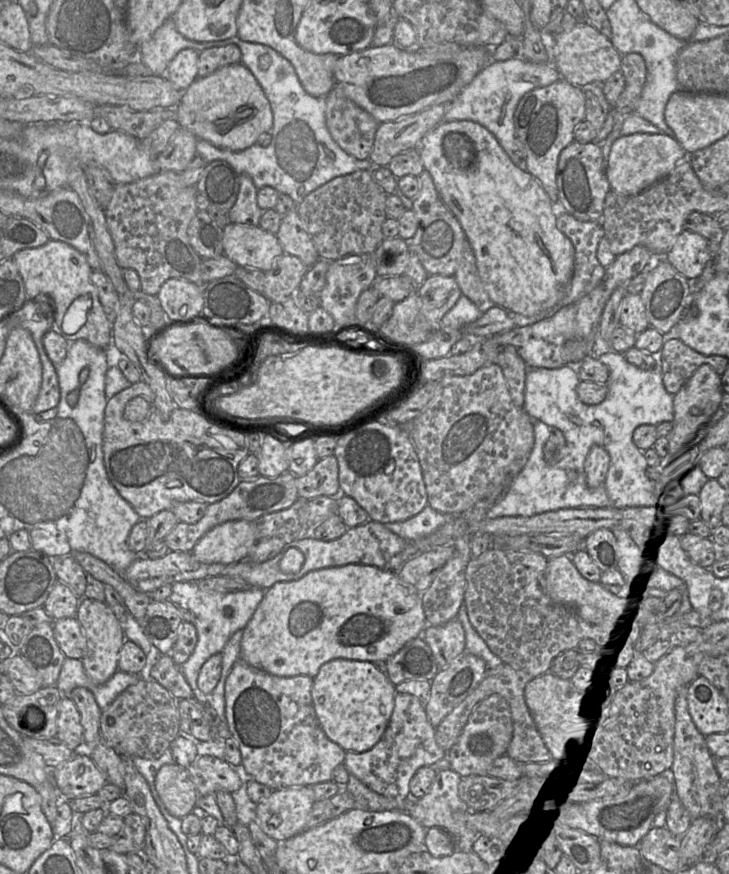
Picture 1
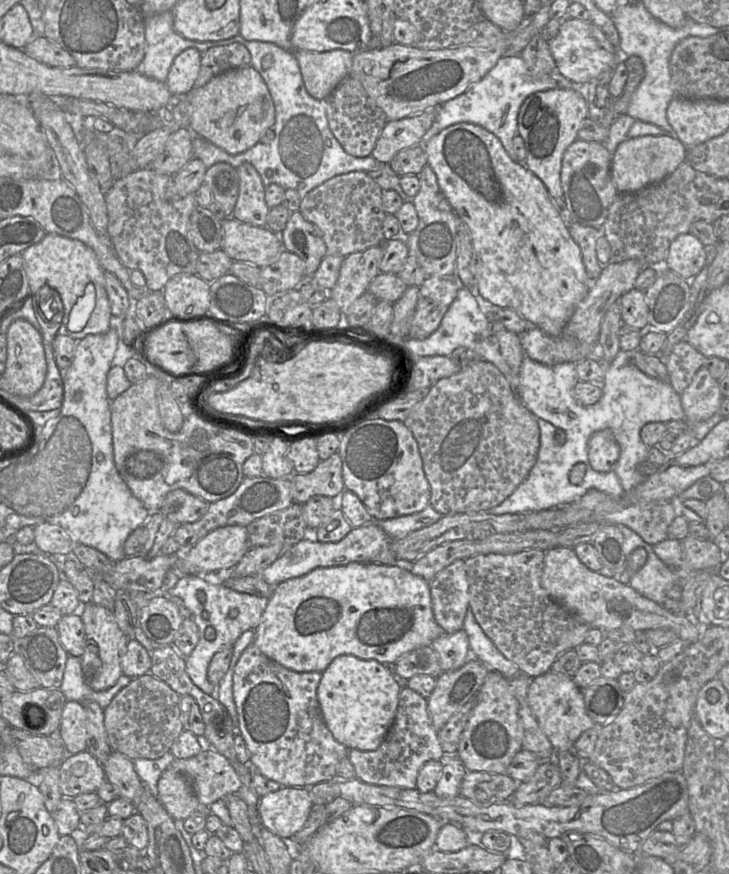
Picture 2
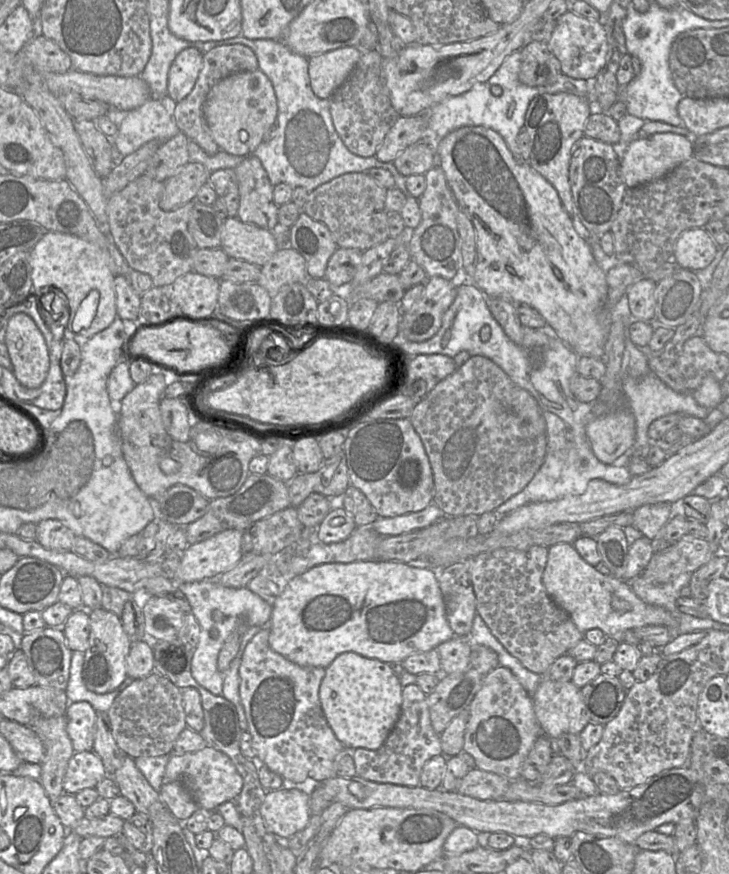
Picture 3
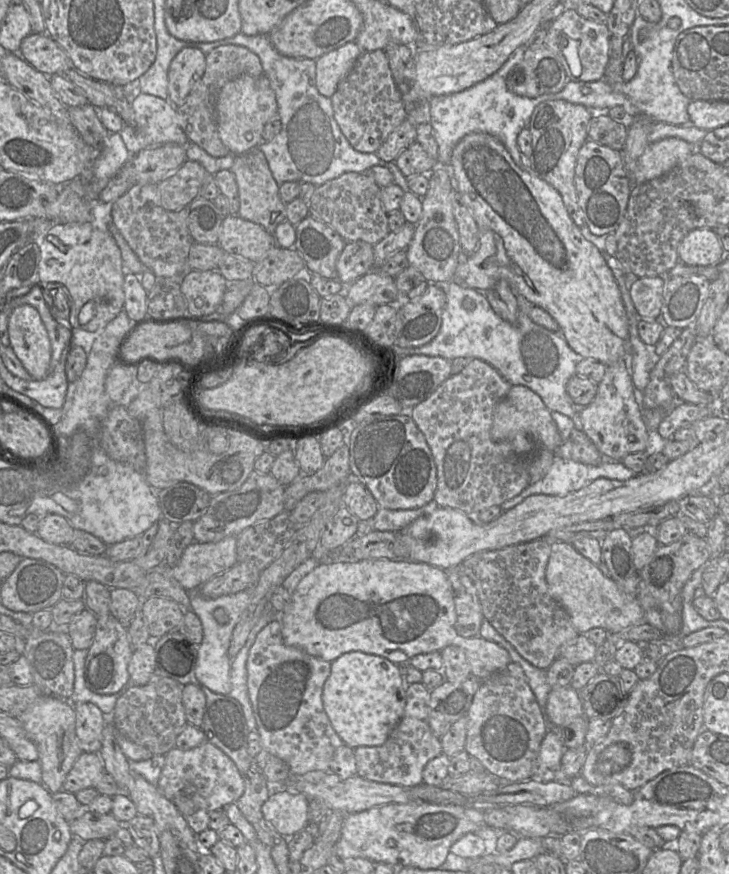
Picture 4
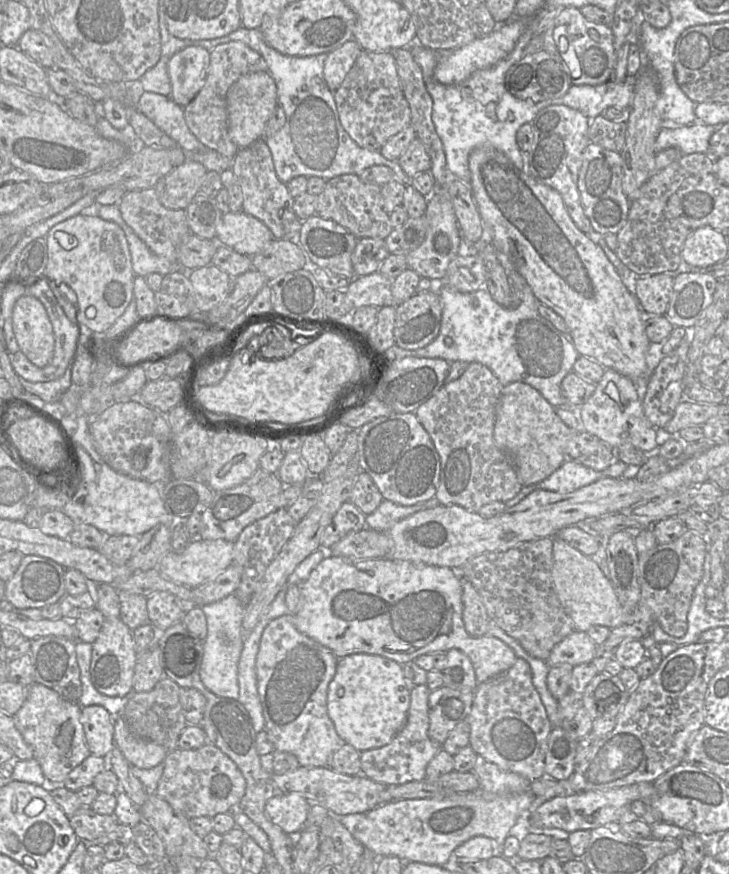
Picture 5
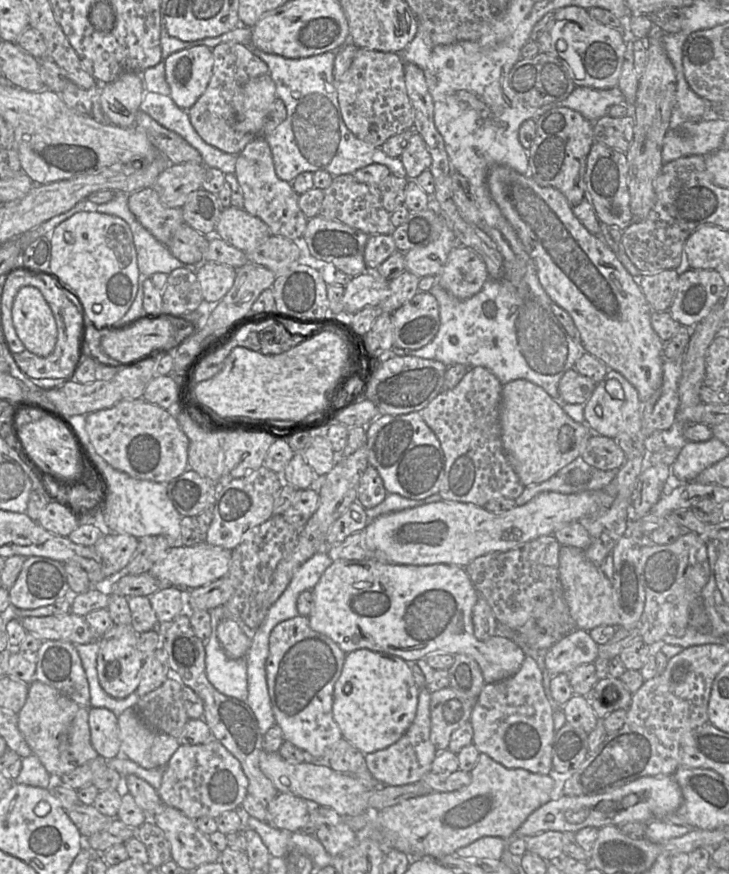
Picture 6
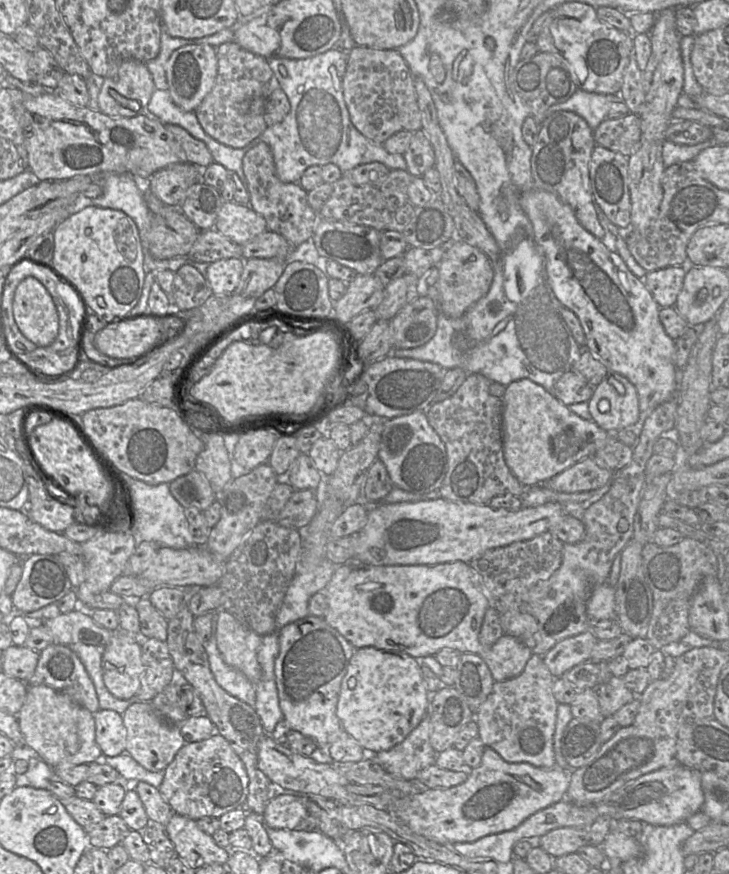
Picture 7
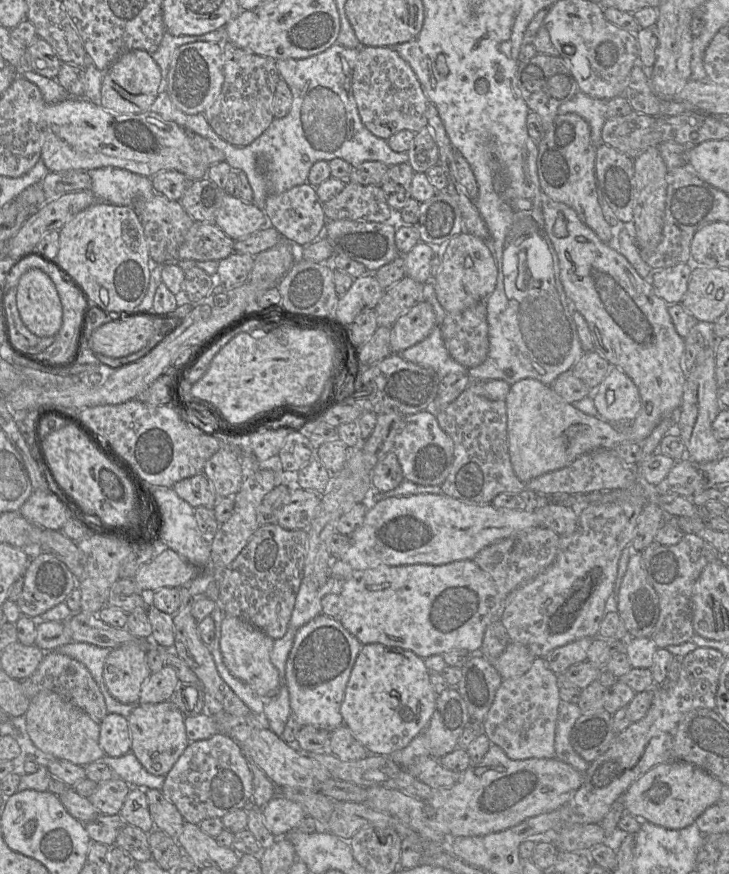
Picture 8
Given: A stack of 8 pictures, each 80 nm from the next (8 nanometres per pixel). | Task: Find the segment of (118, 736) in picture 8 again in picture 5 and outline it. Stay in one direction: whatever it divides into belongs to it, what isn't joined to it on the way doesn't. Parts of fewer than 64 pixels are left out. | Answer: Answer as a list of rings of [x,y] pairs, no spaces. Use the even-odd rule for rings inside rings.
[[[102,706],[82,707],[80,721],[92,755],[104,757],[115,747],[114,719],[115,717]]]

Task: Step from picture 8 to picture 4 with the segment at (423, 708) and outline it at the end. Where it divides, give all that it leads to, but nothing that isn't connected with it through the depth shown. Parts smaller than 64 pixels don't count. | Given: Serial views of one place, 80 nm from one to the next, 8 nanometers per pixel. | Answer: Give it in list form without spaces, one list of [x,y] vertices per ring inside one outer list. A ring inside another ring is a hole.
[[[351,651],[331,662],[331,672],[323,686],[323,707],[333,729],[345,745],[353,749],[381,746],[403,716],[407,686],[397,664],[382,656]]]

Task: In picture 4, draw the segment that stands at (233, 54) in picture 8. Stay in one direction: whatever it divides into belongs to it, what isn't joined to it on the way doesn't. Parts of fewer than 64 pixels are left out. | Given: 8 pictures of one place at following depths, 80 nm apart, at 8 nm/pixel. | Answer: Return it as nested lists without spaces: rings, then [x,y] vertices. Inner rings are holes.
[[[219,45],[206,54],[205,71],[188,94],[185,102],[176,108],[180,126],[189,142],[197,144],[213,157],[224,157],[230,153],[222,143],[216,120],[216,101],[221,88],[230,80],[240,75],[259,76],[263,68],[259,57],[249,48],[236,45]]]

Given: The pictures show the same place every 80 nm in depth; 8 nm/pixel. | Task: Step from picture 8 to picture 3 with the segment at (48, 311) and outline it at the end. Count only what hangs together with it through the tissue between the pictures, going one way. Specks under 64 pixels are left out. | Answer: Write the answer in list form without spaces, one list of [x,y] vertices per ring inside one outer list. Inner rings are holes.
[[[16,313],[10,318],[6,346],[16,379],[26,388],[39,388],[48,375],[49,351],[43,334],[30,316]]]

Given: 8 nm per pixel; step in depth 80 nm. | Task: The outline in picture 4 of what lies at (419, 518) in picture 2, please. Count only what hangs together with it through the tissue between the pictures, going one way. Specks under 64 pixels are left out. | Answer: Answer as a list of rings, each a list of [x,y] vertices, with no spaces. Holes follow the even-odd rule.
[[[433,499],[422,507],[414,509],[379,508],[372,517],[372,529],[376,531],[401,531],[417,518],[432,513],[438,507],[440,506]]]

